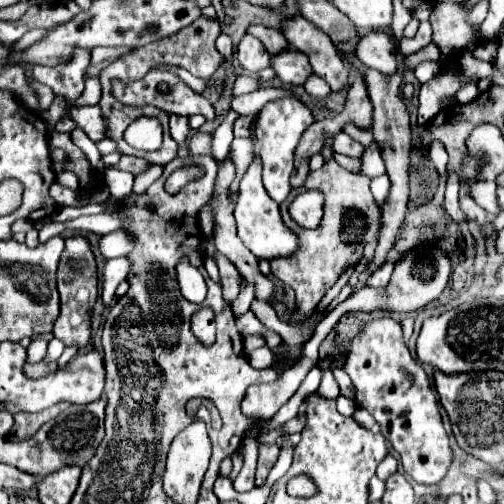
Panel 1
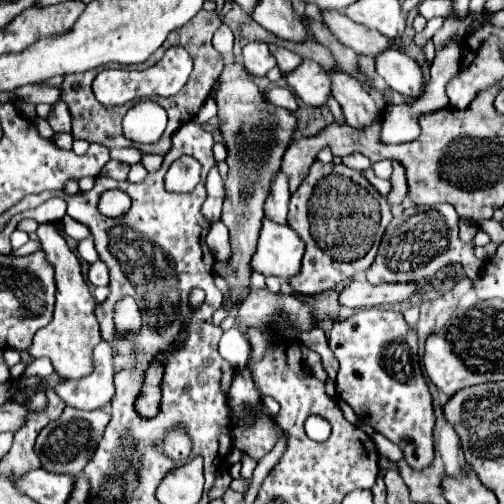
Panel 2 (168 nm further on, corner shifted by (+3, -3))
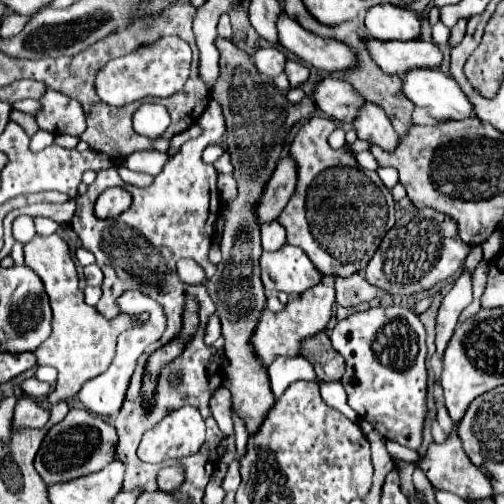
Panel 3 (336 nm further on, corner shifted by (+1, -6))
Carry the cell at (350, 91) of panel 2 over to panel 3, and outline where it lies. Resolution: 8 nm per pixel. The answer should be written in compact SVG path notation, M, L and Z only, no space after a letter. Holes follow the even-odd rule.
M366 102L362 106L362 112L354 120L354 128L356 128L360 140L376 144L386 152L392 152L398 146L398 140L400 140L398 132L394 130L390 120L386 118L384 110L376 104Z

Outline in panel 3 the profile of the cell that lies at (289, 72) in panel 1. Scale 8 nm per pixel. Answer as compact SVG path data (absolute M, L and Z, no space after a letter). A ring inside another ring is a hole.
M324 78L314 90L314 100L324 114L340 124L352 124L362 108L362 102L366 102L350 82L336 78Z

